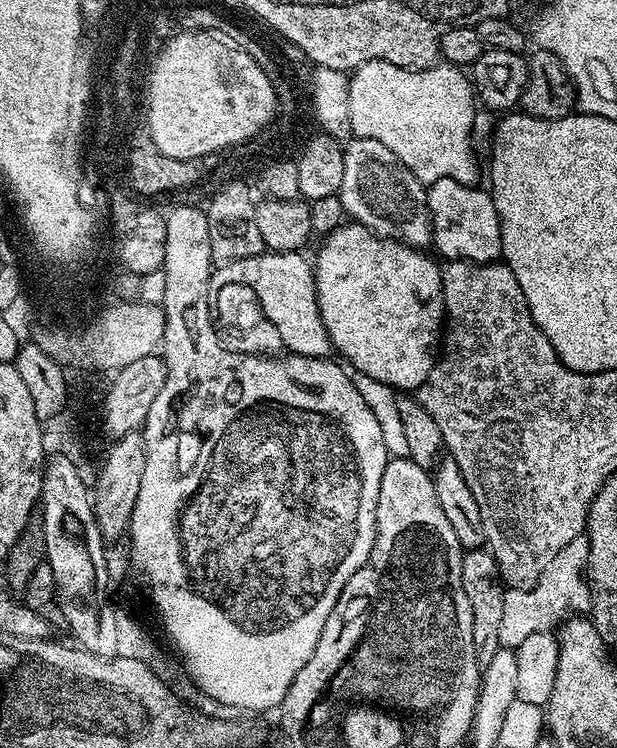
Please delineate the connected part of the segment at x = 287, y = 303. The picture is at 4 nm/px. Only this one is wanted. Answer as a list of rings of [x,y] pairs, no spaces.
[[[269,252],[241,260],[221,263],[211,283],[219,286],[228,283],[242,283],[252,287],[260,299],[265,318],[278,328],[282,342],[289,353],[298,356],[327,357],[333,351],[322,314],[318,310],[316,277],[313,265],[300,252]]]

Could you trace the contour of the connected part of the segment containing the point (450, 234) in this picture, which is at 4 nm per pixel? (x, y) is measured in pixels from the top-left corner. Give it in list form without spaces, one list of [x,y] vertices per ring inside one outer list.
[[[438,178],[438,182],[427,185],[428,210],[432,223],[434,248],[444,255],[445,261],[469,260],[471,264],[490,264],[501,259],[502,230],[498,210],[492,201],[491,191],[480,189],[480,186],[454,182],[454,178]]]

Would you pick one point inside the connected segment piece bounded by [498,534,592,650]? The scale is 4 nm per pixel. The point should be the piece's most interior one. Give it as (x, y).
(561, 590)

